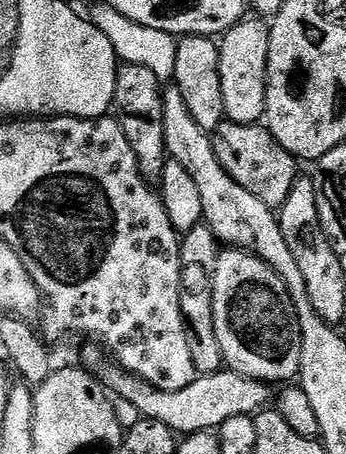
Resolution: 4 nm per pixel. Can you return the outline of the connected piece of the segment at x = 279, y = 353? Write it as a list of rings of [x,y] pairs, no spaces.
[[[230,246],[220,251],[213,274],[213,326],[217,330],[217,342],[221,346],[223,363],[230,371],[264,382],[291,382],[298,377],[301,334],[291,292],[285,290],[285,282],[277,278],[275,271],[252,252]]]

